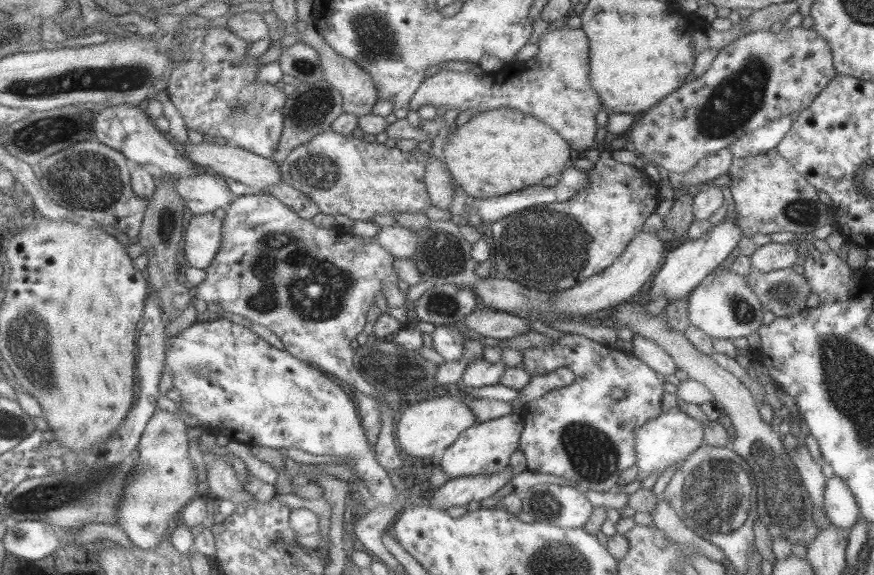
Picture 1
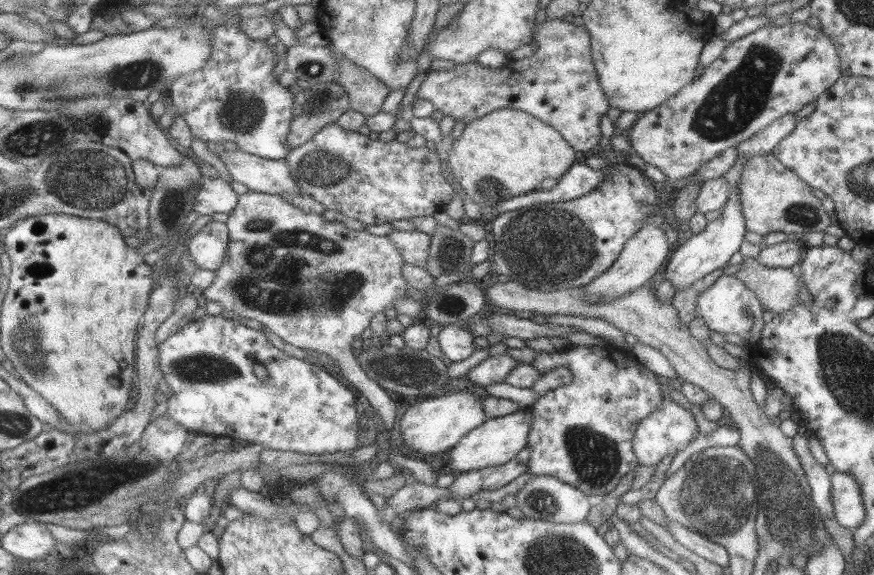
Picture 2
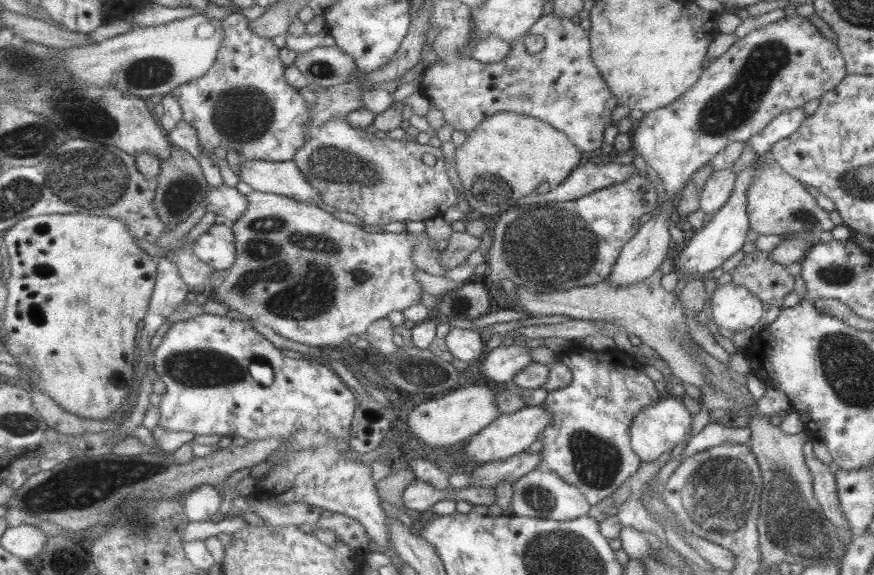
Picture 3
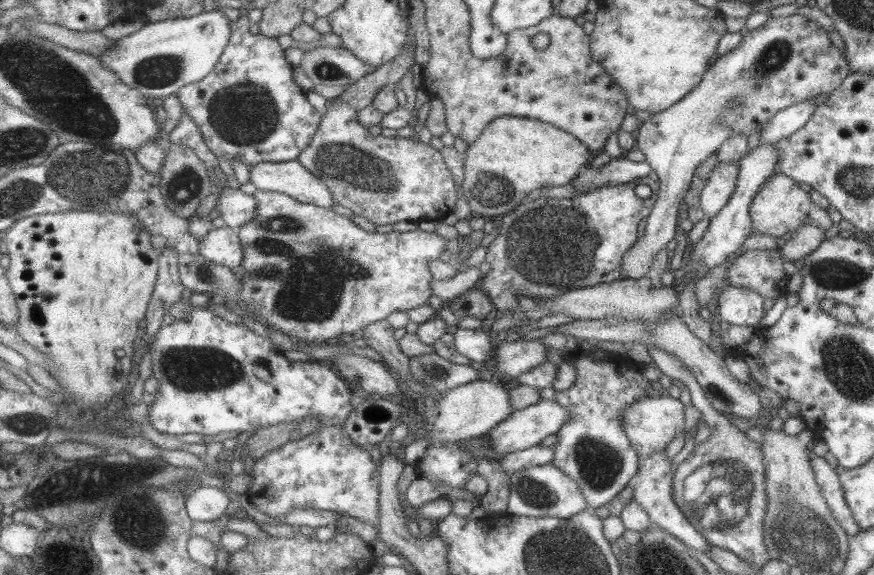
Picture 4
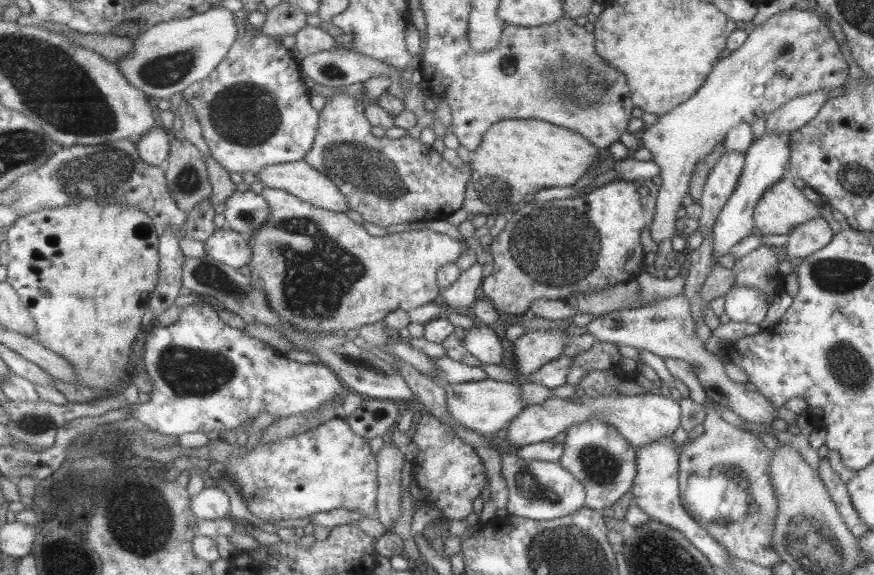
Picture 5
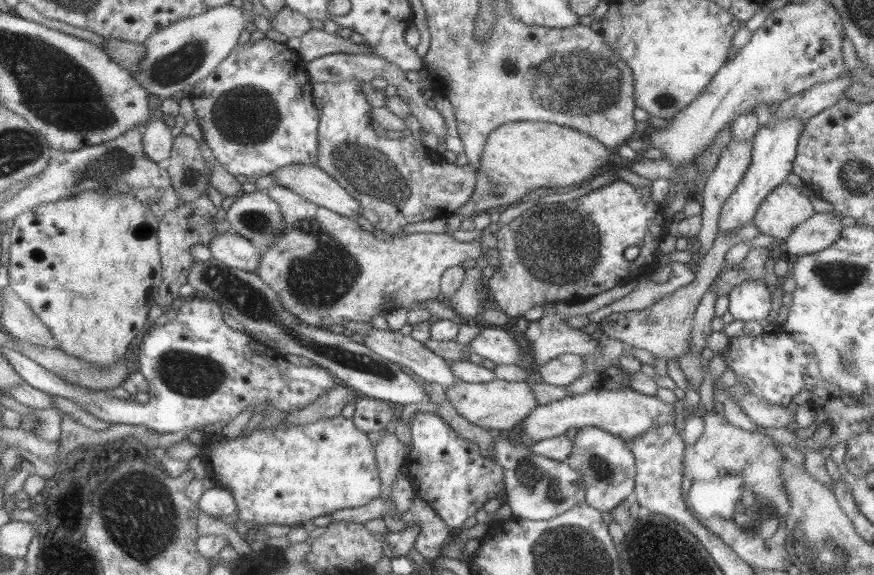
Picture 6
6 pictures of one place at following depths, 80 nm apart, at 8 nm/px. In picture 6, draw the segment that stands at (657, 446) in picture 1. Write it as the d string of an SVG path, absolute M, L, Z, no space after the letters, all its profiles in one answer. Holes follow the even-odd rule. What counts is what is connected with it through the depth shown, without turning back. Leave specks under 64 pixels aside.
M597 387L577 395L569 395L561 400L554 400L535 406L527 418L518 422L517 430L538 441L563 435L568 428L580 429L596 426L614 434L625 441L631 442L650 428L671 424L675 420L675 408L655 395L647 396L626 387L625 391L611 391Z

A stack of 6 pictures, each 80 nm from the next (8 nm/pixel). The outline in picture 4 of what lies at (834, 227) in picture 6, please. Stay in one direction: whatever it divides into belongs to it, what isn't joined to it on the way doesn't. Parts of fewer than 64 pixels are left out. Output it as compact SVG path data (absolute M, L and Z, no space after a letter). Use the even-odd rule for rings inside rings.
M802 226L791 233L788 240L780 242L778 251L781 259L798 263L809 253L812 253L824 239L825 230L818 226Z

